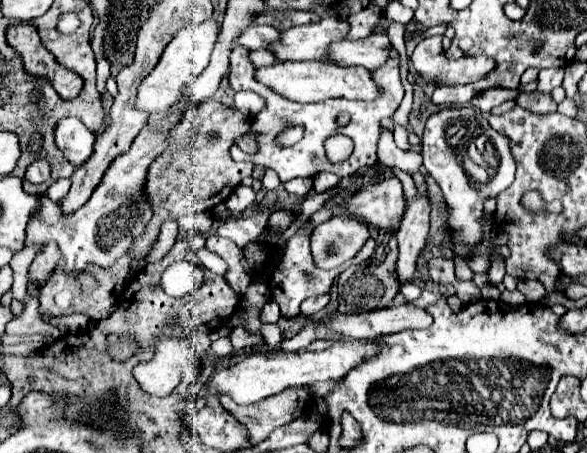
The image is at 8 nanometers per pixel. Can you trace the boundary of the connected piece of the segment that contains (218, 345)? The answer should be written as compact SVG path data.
M219 338L211 343L211 349L215 356L219 358L227 357L234 353L234 349L231 345L229 338Z

